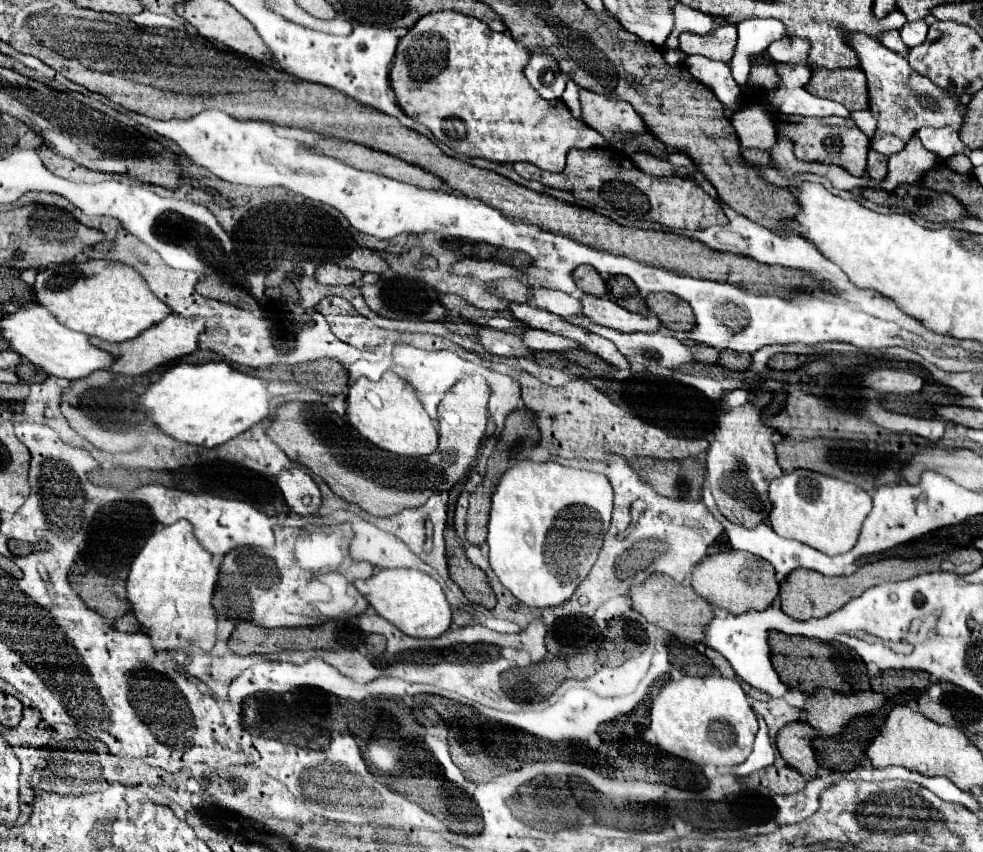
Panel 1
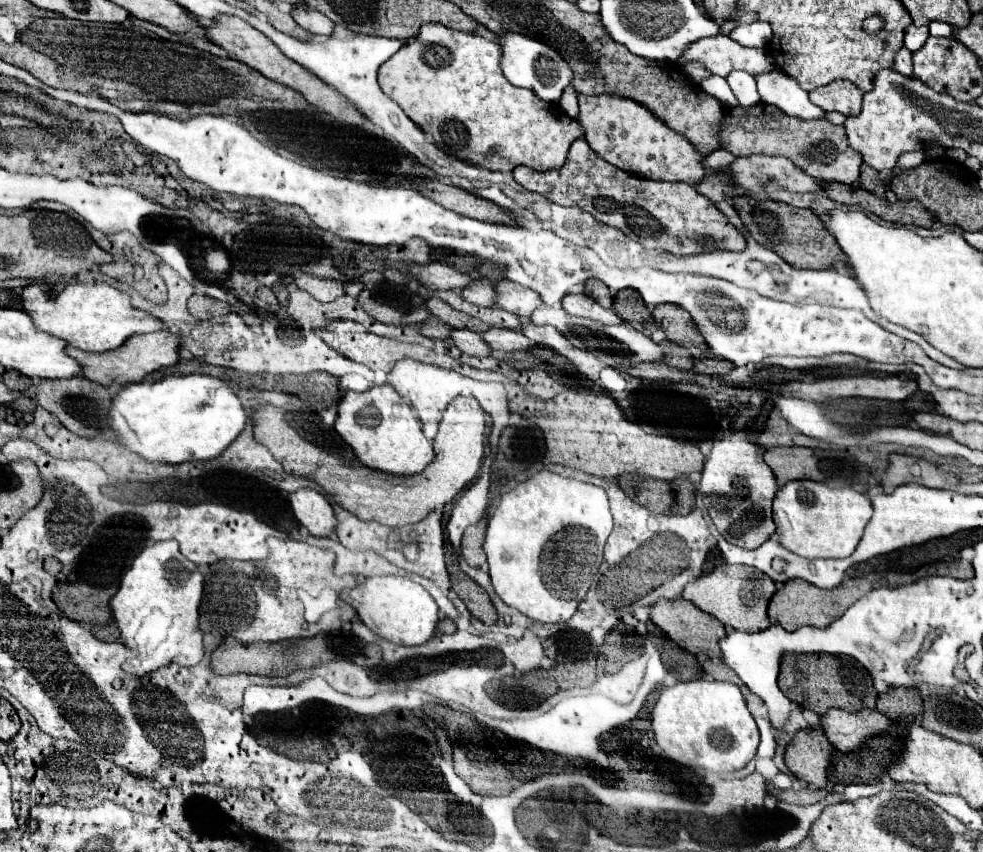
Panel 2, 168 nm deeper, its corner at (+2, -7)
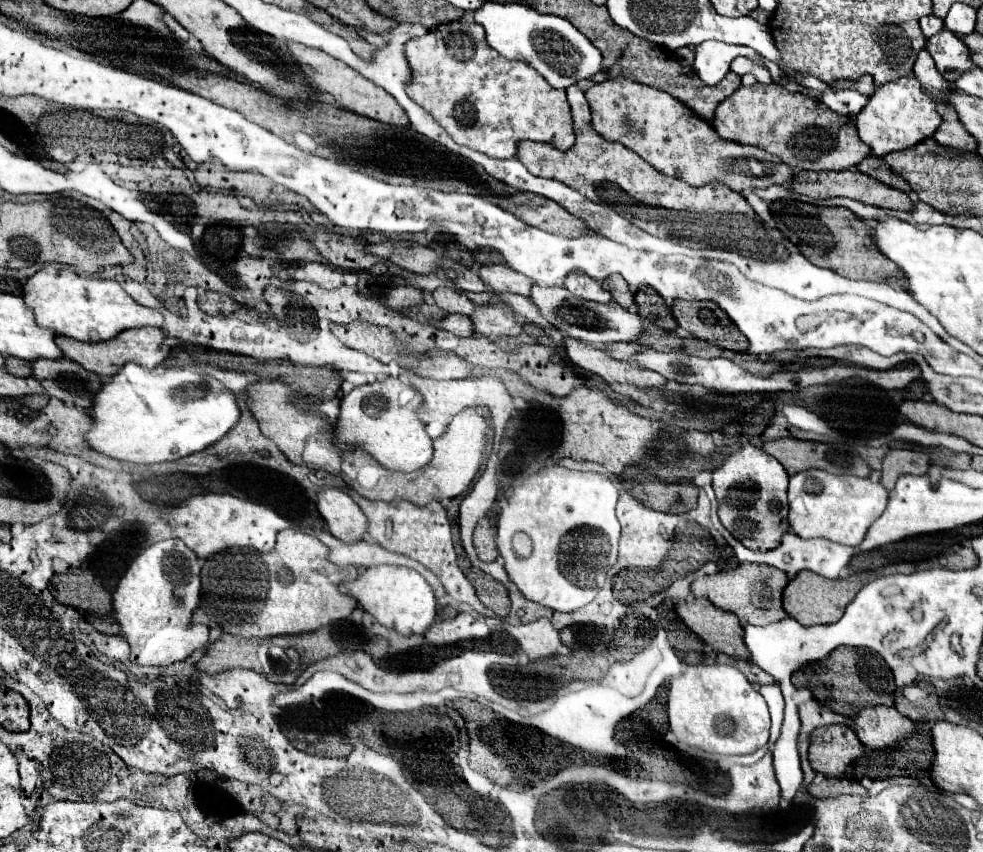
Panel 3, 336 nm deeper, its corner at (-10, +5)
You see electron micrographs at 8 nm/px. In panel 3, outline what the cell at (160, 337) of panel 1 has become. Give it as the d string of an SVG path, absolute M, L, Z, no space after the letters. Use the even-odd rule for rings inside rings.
M129 328L119 332L117 336L105 340L105 342L95 342L95 344L83 344L79 340L71 340L67 336L55 336L55 344L61 348L61 352L71 358L77 364L83 364L85 370L95 372L99 376L113 376L117 368L121 368L125 362L135 362L145 368L155 368L159 362L163 362L169 354L169 348L163 346L165 334L159 328Z

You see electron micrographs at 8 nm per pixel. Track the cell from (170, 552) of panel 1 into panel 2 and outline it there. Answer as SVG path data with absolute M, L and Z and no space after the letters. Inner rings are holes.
M163 540L149 544L131 564L127 574L121 580L121 586L117 594L111 598L111 610L117 620L119 632L123 636L123 644L137 652L137 658L129 662L129 666L123 666L125 672L131 672L135 676L143 676L147 672L153 672L155 668L167 666L167 664L183 664L183 666L195 666L203 660L205 648L203 648L203 632L199 630L199 604L203 598L203 574L199 572L197 564L187 560L179 552L177 540Z

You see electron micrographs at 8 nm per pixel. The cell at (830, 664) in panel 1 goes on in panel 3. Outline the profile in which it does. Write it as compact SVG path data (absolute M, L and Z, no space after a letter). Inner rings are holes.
M837 648L825 660L807 664L793 674L797 688L807 688L829 710L853 718L855 712L867 706L893 706L893 694L897 690L893 672L887 662L873 650L865 648Z

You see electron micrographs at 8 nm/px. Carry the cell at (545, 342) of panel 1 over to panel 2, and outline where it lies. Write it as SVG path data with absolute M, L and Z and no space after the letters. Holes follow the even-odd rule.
M489 328L485 334L481 334L481 338L497 352L529 350L535 346L519 330L507 330L507 328Z

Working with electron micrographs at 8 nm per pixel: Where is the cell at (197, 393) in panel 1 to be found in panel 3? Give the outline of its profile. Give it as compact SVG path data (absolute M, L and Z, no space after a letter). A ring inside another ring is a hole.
M127 362L95 394L89 418L91 430L83 438L91 450L131 464L157 464L201 452L221 440L237 424L239 406L235 396L207 374L191 368L155 372Z

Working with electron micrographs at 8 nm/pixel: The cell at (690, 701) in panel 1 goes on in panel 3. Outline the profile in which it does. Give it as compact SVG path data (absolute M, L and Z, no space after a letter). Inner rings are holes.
M697 664L689 666L679 678L671 680L669 700L667 700L667 714L671 732L677 736L679 742L687 746L713 752L713 754L751 754L757 748L765 746L769 740L769 710L763 696L751 686L741 670L729 664Z

